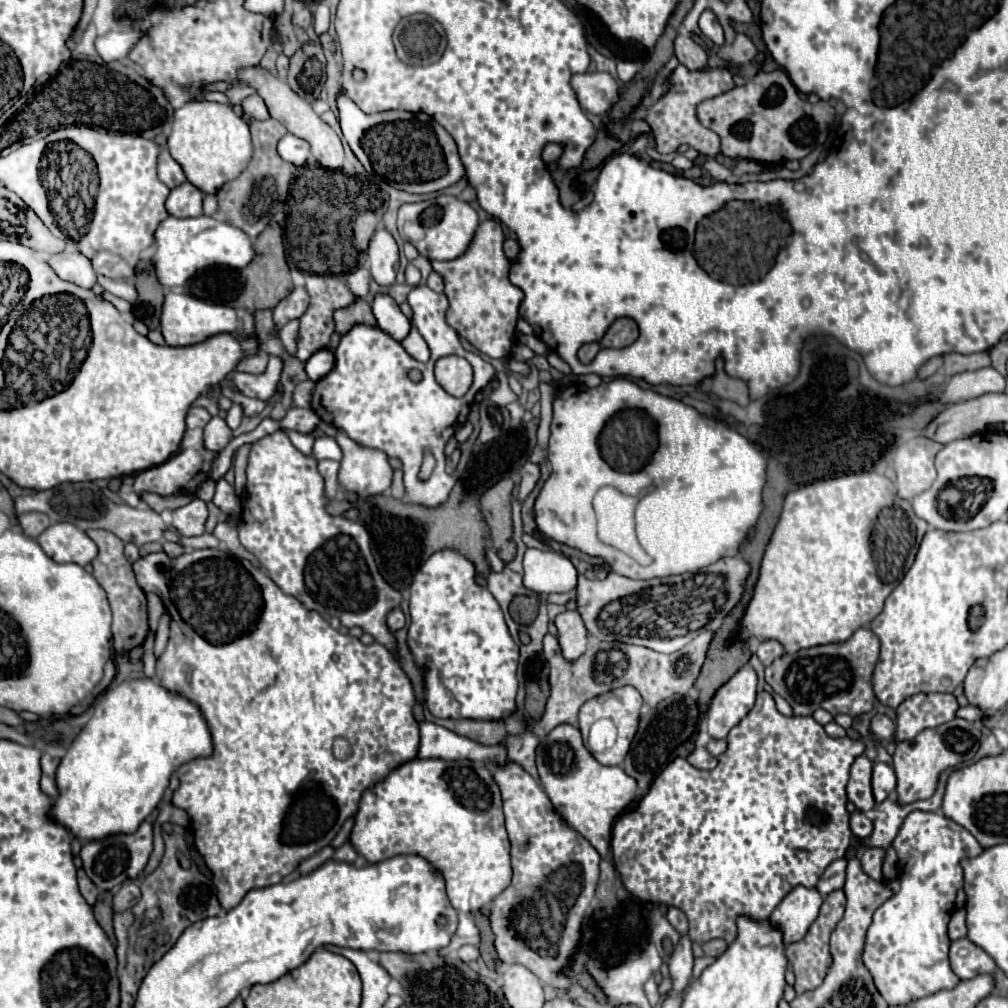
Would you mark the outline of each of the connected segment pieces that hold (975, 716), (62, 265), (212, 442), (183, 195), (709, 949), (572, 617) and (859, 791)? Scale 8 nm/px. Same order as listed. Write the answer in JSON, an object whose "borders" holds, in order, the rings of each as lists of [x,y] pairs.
{"borders":[[[[966,706],[966,708],[958,708],[956,716],[958,718],[964,718],[968,722],[978,722],[984,716],[984,712],[980,708],[976,708],[976,706]]],[[[62,252],[48,258],[48,264],[56,270],[56,274],[68,282],[74,282],[82,288],[92,288],[96,284],[94,268],[86,256],[80,252]]],[[[214,416],[204,428],[204,444],[208,446],[208,450],[218,454],[230,440],[232,440],[232,430],[228,428],[226,420],[220,416]]],[[[186,182],[184,186],[178,186],[176,190],[170,192],[166,200],[166,210],[170,216],[190,218],[190,216],[202,214],[202,200],[204,200],[204,194],[190,182]]],[[[716,938],[716,940],[708,940],[708,942],[704,944],[704,954],[716,958],[716,956],[724,954],[726,948],[728,948],[728,944],[726,944],[724,940],[720,940],[720,938]]],[[[566,610],[554,618],[554,624],[560,634],[558,642],[564,650],[564,656],[568,660],[572,660],[572,658],[578,658],[580,654],[584,654],[586,644],[588,644],[588,632],[586,632],[586,626],[584,626],[580,614],[576,610],[574,612]]],[[[862,754],[854,760],[850,768],[850,782],[848,782],[848,800],[862,812],[874,808],[874,796],[872,796],[872,762]]]]}

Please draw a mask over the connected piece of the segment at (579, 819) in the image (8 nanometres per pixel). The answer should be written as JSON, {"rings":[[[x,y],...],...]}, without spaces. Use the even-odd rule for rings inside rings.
{"rings":[[[558,726],[538,746],[538,774],[540,782],[560,812],[562,820],[576,828],[604,858],[610,852],[610,836],[614,820],[626,812],[636,800],[636,780],[620,766],[602,766],[584,746],[580,730],[574,726]]]}

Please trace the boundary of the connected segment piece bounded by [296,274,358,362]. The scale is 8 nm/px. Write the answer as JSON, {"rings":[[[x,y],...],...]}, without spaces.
{"rings":[[[310,274],[306,278],[306,288],[310,294],[310,306],[306,314],[300,318],[300,342],[298,342],[298,360],[306,362],[314,352],[326,348],[330,344],[330,336],[334,332],[334,318],[332,314],[340,308],[348,308],[356,302],[356,294],[348,288],[348,284],[340,276],[322,276],[322,274]]]}

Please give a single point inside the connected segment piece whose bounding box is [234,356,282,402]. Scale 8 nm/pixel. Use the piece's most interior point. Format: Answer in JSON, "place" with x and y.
{"place":[262,386]}

